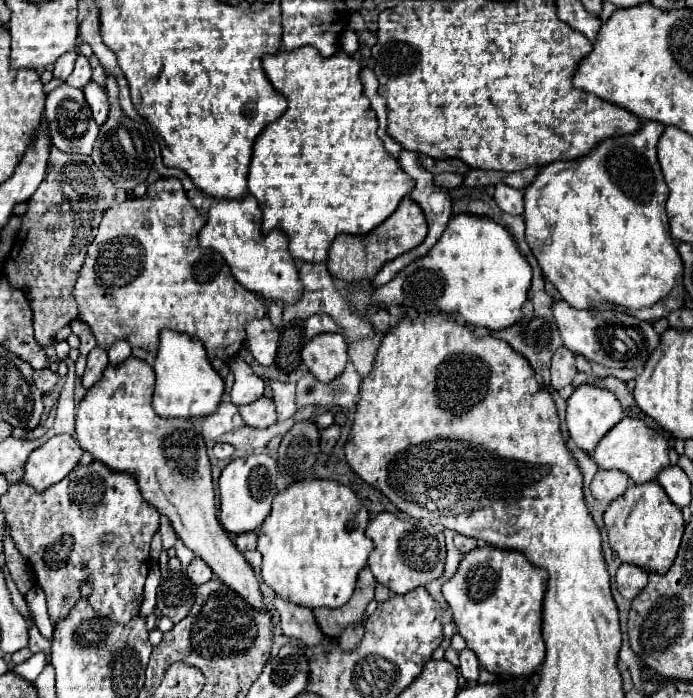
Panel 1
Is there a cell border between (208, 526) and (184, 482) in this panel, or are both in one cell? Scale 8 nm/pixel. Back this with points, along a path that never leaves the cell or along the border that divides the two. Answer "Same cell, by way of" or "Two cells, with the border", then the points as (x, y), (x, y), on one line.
Same cell, by way of (209, 520)

